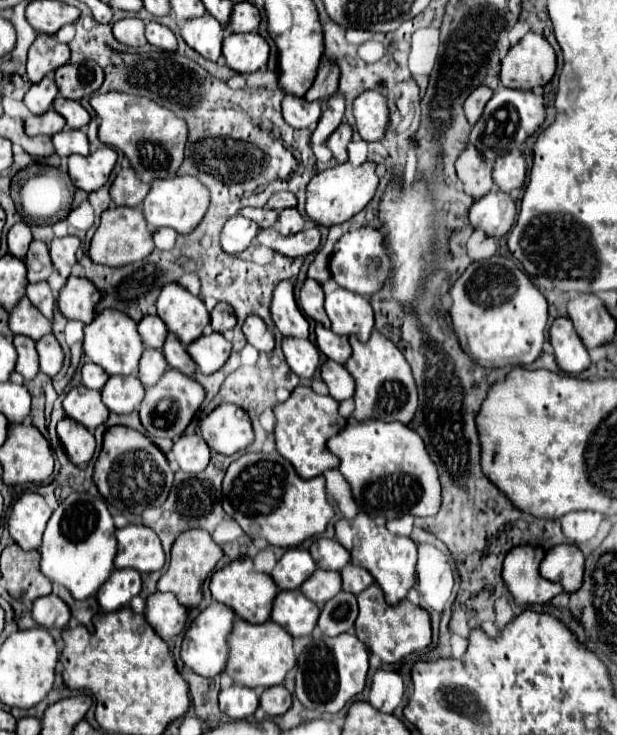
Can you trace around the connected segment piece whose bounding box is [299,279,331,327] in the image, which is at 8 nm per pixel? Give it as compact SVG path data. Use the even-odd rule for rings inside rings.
M307 279L303 283L303 289L299 293L299 303L301 303L301 309L307 317L319 321L323 327L331 325L327 319L327 313L323 309L323 289L315 279Z

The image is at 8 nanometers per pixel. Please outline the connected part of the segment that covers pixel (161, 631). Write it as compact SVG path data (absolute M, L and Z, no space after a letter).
M157 591L145 599L145 619L155 633L167 641L185 629L187 609L173 593Z

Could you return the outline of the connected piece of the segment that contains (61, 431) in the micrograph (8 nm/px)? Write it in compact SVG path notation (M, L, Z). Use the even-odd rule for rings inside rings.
M63 417L57 423L57 435L63 443L63 449L71 463L85 465L95 453L95 437L81 423L75 423L71 417Z

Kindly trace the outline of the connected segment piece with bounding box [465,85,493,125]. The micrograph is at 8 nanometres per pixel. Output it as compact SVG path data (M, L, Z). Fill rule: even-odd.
M481 85L481 87L477 87L469 97L467 97L467 101L465 101L465 115L467 115L467 121L473 125L473 123L477 123L477 119L479 119L479 115L483 113L483 109L485 109L485 105L487 105L487 101L493 97L493 91L487 87L487 85Z

